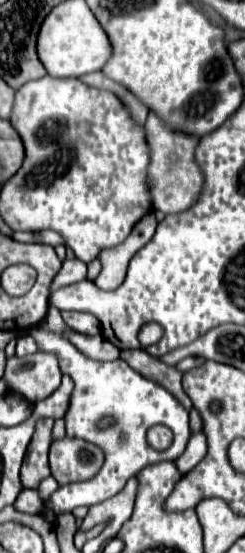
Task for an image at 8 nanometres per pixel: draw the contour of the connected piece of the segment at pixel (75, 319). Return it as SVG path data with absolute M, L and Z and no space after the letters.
M61 312L61 314L63 314L63 320L69 328L73 328L81 334L87 334L87 336L101 334L99 320L95 320L95 316L87 314L87 312Z

